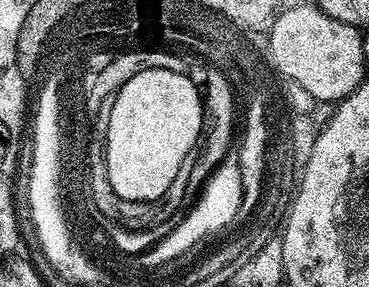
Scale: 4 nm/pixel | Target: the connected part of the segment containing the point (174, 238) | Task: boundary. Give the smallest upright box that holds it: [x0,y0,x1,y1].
[140,146,243,270]

